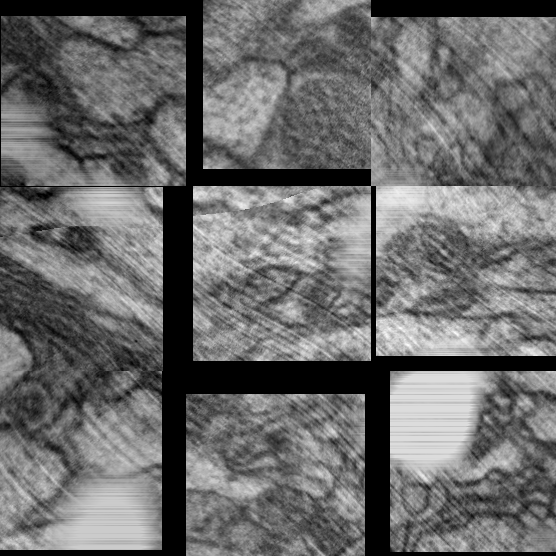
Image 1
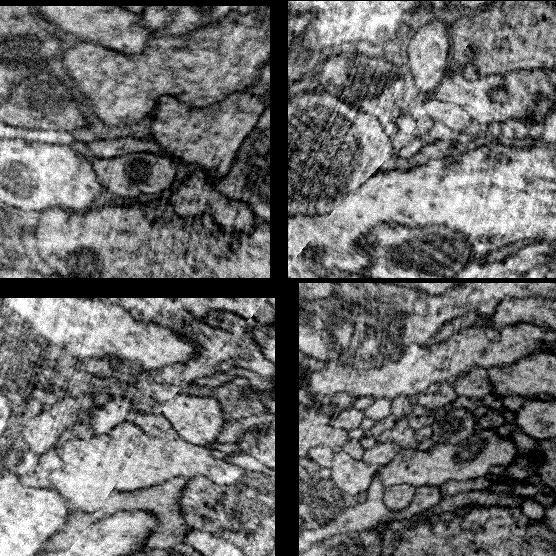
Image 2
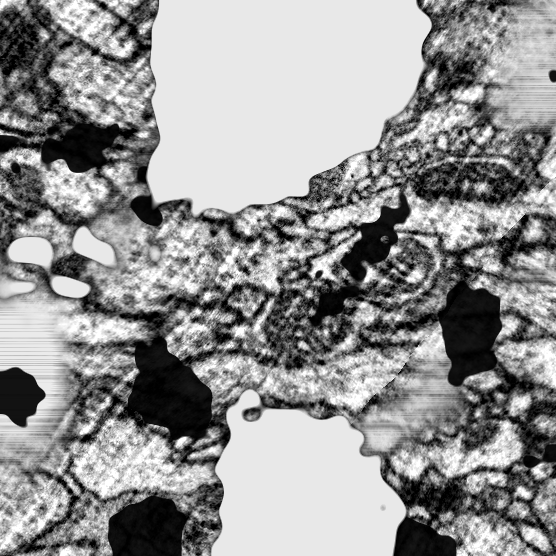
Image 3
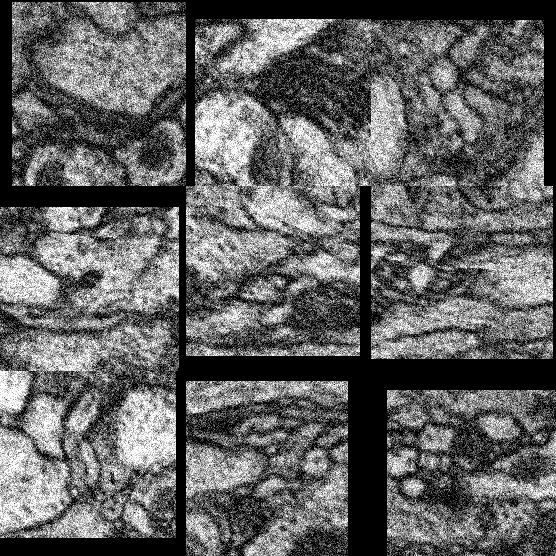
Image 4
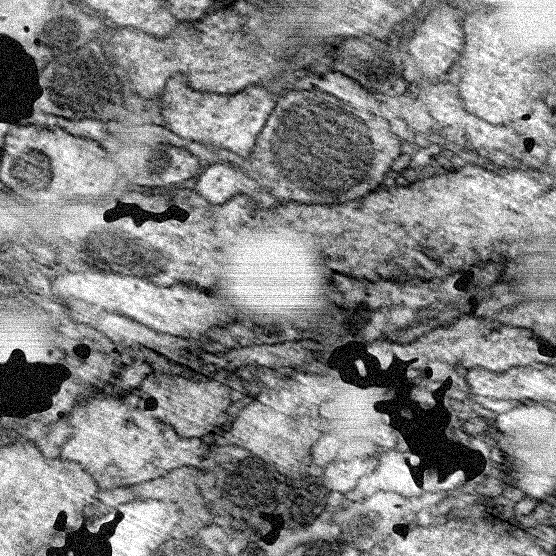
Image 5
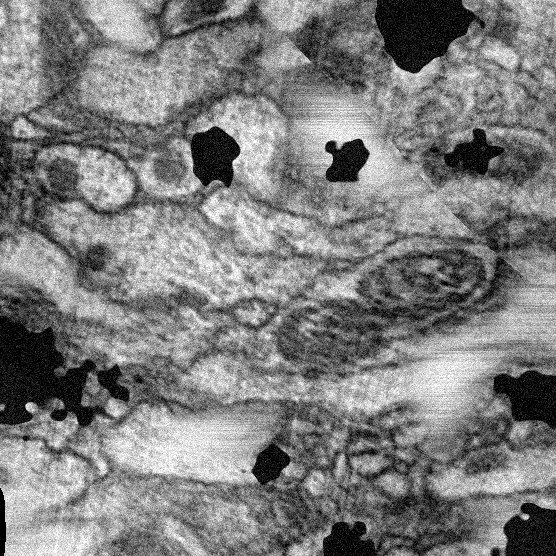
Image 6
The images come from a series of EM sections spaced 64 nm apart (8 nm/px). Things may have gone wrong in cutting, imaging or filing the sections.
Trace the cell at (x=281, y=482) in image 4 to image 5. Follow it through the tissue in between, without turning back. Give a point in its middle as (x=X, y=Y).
(x=339, y=476)

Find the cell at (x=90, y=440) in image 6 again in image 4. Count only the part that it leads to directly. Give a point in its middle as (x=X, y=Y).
(x=93, y=469)

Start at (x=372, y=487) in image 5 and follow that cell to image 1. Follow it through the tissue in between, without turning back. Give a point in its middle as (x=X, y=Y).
(x=474, y=460)

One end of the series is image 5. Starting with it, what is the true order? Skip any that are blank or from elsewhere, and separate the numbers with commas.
5, 2, 1, 3, 6, 4

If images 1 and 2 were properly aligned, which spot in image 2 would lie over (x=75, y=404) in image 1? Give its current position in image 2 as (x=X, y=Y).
(x=56, y=452)

